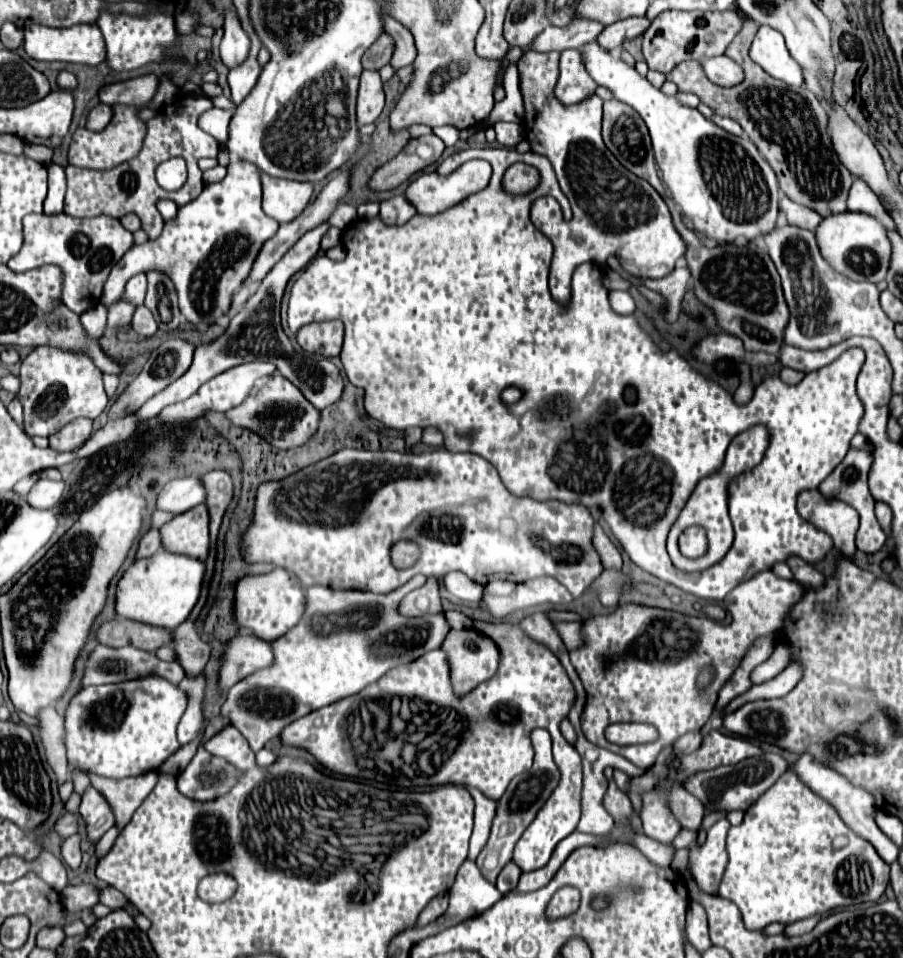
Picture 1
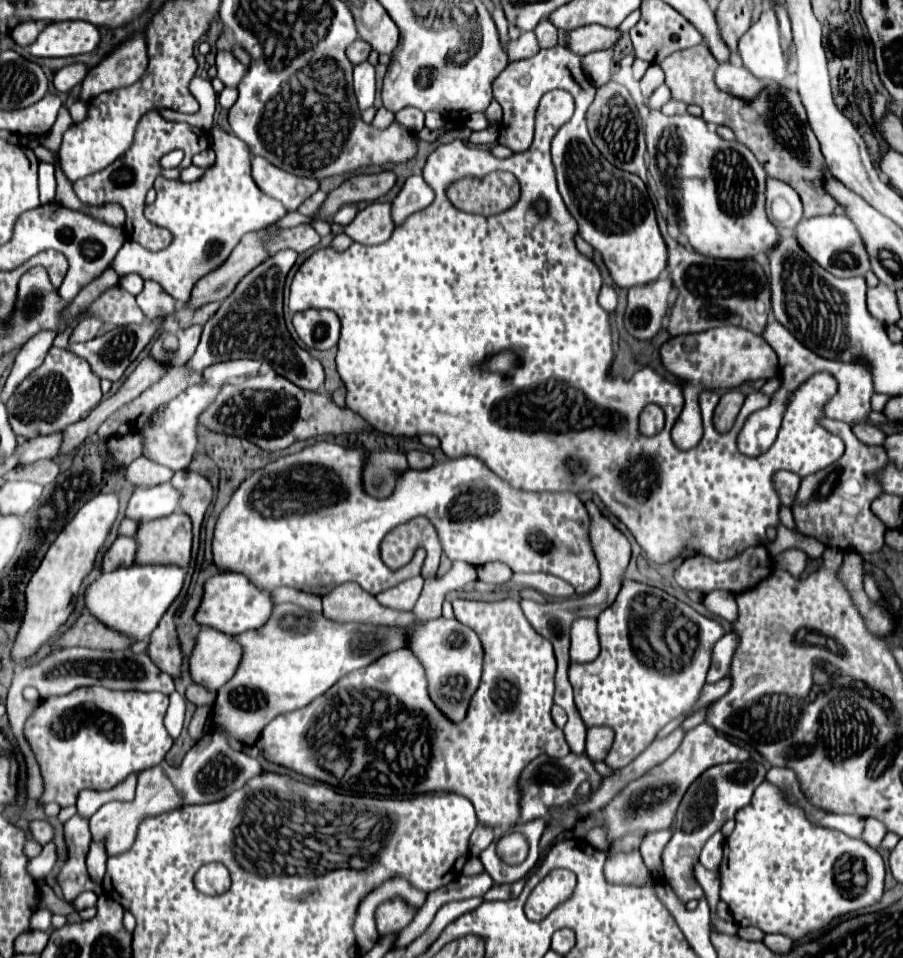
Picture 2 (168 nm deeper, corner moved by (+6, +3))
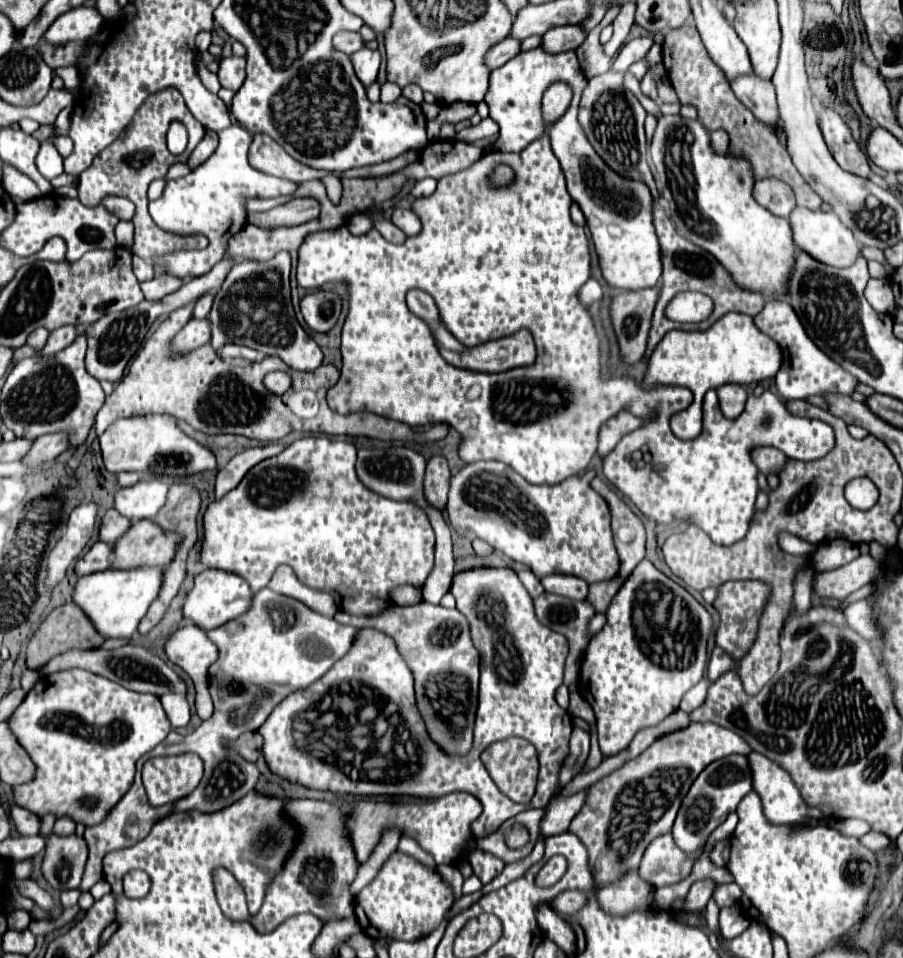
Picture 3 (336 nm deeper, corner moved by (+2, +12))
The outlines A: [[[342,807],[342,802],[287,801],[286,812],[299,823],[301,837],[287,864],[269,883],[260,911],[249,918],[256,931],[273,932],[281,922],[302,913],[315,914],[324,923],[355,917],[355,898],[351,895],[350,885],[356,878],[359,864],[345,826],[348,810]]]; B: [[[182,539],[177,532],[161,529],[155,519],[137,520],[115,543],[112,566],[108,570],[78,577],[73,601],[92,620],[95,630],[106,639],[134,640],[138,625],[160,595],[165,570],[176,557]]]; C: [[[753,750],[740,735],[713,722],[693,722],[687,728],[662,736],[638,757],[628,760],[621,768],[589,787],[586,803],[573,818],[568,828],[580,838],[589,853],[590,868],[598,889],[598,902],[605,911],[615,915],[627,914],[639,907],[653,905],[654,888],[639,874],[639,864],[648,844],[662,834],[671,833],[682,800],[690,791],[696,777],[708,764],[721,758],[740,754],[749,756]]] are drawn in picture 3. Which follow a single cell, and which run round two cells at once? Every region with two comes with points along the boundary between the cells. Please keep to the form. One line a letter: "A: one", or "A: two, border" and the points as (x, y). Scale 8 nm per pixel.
A: one
B: two, border (110, 567), (129, 568), (140, 565), (164, 565), (166, 567)
C: two, border (638, 869), (626, 870), (618, 878), (605, 884), (598, 890)

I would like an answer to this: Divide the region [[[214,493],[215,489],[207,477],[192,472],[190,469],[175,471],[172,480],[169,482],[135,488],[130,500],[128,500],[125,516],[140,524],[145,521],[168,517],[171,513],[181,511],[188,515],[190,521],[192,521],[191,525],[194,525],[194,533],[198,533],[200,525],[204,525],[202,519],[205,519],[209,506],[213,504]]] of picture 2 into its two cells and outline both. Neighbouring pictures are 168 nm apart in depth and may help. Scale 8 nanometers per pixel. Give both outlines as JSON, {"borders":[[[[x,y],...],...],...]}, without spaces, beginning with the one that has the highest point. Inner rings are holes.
{"borders":[[[[190,469],[175,471],[169,483],[180,492],[178,511],[188,515],[191,525],[194,525],[194,533],[198,533],[200,525],[204,525],[202,519],[213,504],[215,489],[207,477]]],[[[169,482],[135,488],[128,500],[125,516],[139,524],[168,517],[178,511],[179,499],[180,492]]]]}

